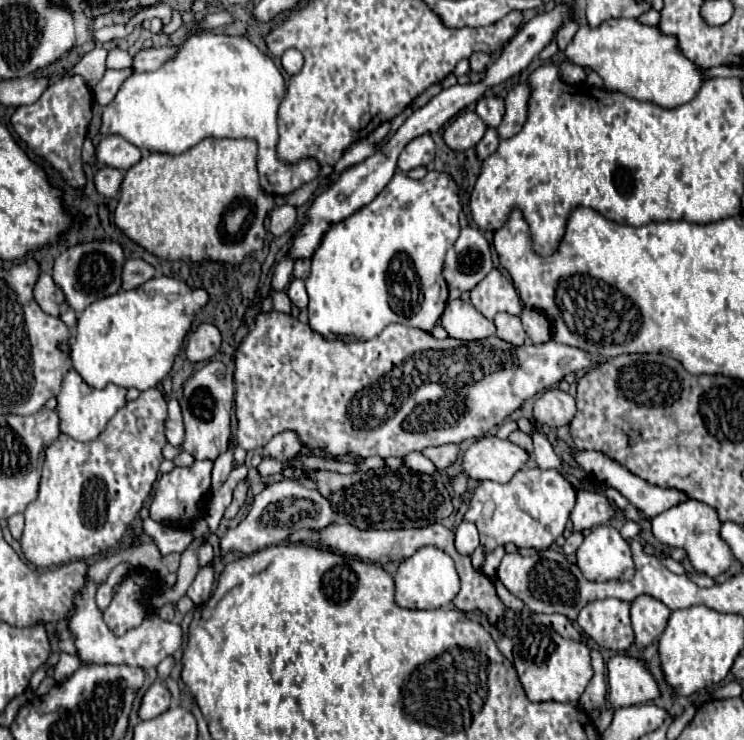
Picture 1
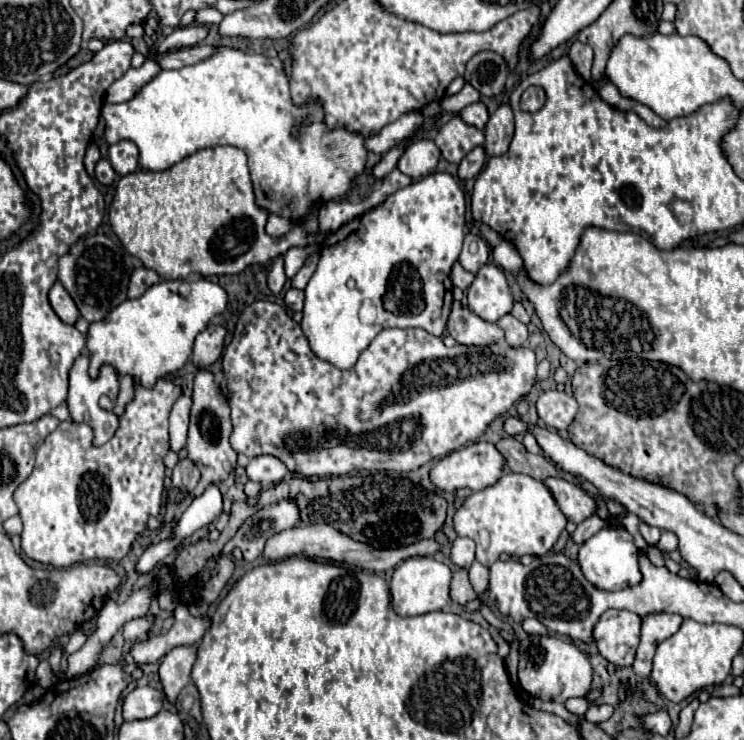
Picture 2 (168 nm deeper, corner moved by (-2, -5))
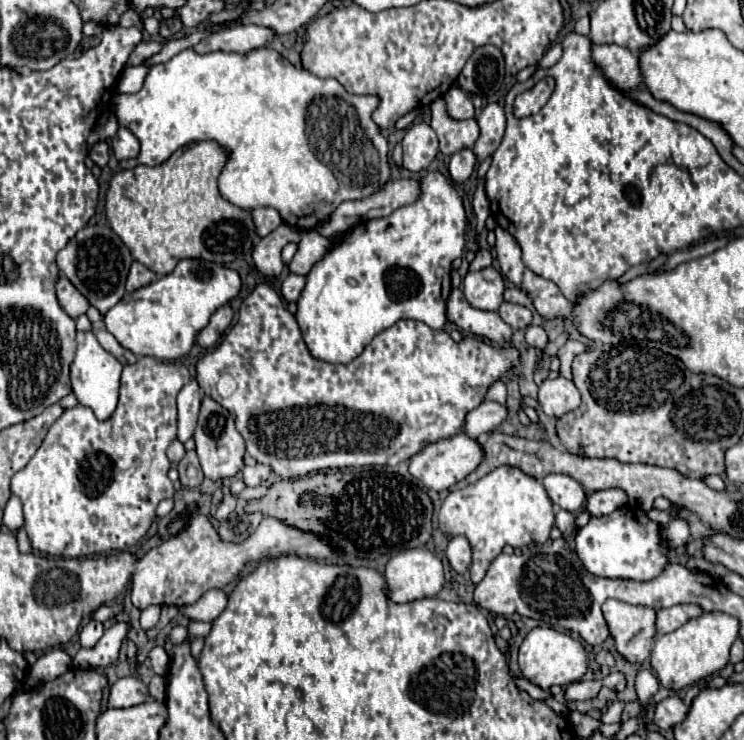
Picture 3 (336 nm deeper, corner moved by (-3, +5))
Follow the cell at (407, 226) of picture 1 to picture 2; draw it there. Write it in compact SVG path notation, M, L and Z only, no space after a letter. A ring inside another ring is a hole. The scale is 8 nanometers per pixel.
M435 172L435 174L429 174L425 178L421 178L419 182L413 182L411 186L407 188L401 188L397 190L395 194L387 196L379 206L375 206L373 210L353 218L351 222L343 224L339 230L331 232L325 242L321 244L321 252L319 252L319 266L315 270L315 274L311 276L307 288L305 288L305 308L303 308L303 322L301 322L301 328L311 344L311 350L321 358L321 360L327 360L331 362L333 366L341 368L341 370L349 370L355 362L357 362L357 356L371 344L371 340L385 328L423 328L427 330L429 334L433 336L441 336L445 332L445 324L447 324L447 318L449 318L449 312L451 312L451 302L453 302L453 296L451 296L451 290L453 290L453 284L451 284L451 278L449 278L449 272L451 272L451 266L455 264L455 260L459 258L461 254L461 248L463 248L463 228L465 228L465 194L461 190L461 186L457 184L457 180L447 174L447 172ZM363 302L371 302L375 306L375 322L367 324L367 322L361 322L359 320L359 310L363 306Z

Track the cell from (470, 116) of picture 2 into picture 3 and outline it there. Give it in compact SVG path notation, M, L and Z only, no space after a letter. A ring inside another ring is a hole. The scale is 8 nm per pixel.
M452 86L444 94L444 102L446 102L446 114L454 120L466 120L476 116L472 100L462 90L458 90L458 86Z

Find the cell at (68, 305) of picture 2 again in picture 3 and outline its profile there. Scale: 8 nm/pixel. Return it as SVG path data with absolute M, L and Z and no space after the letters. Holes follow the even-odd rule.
M60 276L58 284L56 284L56 296L58 296L60 306L64 308L64 312L70 318L78 318L80 314L86 314L86 310L90 306L88 300L72 286L72 282L66 276Z

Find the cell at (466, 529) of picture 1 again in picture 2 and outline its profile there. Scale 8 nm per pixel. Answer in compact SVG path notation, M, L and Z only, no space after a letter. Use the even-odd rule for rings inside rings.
M457 538L451 546L451 560L459 568L469 568L475 560L475 542L471 538Z

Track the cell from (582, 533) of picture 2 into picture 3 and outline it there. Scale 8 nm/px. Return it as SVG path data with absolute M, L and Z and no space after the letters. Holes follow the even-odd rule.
M608 488L608 490L598 490L588 496L586 510L592 516L604 516L614 512L618 506L624 506L628 502L628 496L624 490L618 488Z

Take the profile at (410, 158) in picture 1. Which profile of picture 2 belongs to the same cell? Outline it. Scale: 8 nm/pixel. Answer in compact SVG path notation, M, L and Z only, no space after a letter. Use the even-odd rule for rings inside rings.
M421 138L421 140L415 140L407 146L407 150L403 152L397 168L403 174L411 176L413 180L419 180L419 178L423 178L423 176L427 176L429 172L435 170L439 156L441 156L441 152L435 146L435 142Z

